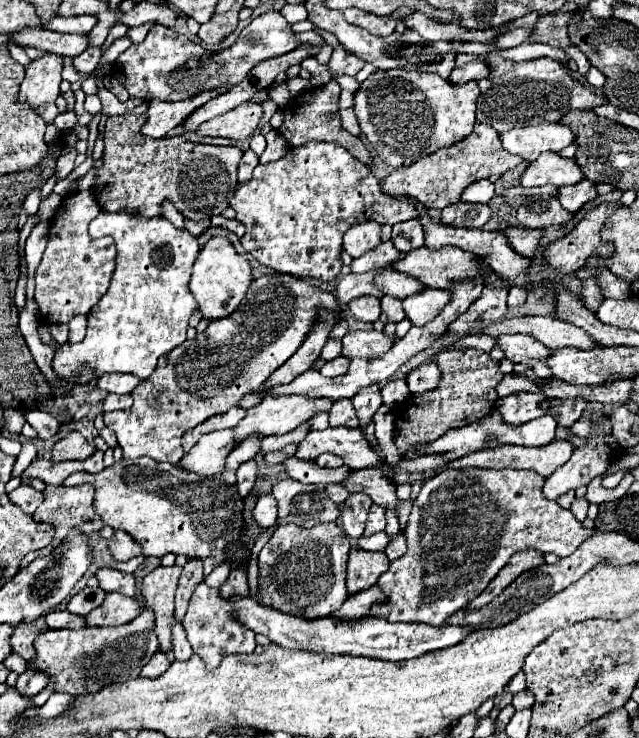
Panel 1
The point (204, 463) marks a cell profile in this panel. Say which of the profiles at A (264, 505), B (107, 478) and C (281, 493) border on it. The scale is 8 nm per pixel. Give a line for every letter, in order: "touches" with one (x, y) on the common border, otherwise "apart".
A: apart
B: touches (209, 476)
C: apart

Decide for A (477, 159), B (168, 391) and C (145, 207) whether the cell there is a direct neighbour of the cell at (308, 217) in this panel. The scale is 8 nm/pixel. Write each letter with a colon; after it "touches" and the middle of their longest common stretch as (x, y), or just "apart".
A: touches (391, 195)
B: touches (291, 274)
C: touches (232, 194)

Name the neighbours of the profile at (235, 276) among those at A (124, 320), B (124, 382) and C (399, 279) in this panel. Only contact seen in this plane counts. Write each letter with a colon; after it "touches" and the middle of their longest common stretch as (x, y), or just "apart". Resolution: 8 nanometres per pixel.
A: touches (190, 280)
B: apart
C: apart

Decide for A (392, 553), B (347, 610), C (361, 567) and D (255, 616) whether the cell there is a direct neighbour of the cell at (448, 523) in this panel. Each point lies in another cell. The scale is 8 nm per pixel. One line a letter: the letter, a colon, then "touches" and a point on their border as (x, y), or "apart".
A: touches (404, 546)
B: touches (380, 602)
C: touches (384, 572)
D: touches (406, 622)

